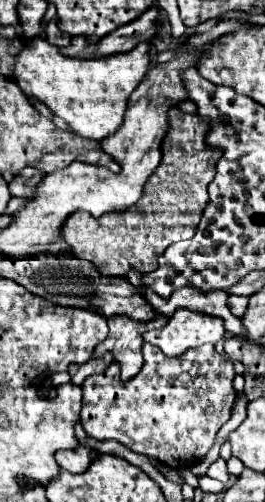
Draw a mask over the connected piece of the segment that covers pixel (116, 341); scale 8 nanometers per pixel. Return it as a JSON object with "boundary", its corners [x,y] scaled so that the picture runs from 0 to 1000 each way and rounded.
{"boundary":[[[592,625],[570,641],[517,641],[479,629],[426,629],[411,641],[411,669],[358,693],[351,713],[381,713],[396,701],[426,705],[426,717],[457,729],[457,757],[494,757],[540,729],[540,661],[592,657],[630,645],[630,633]]]}

